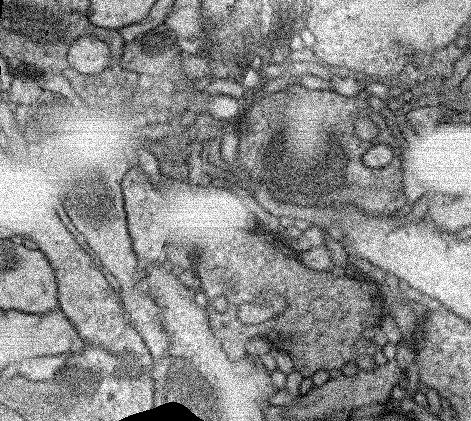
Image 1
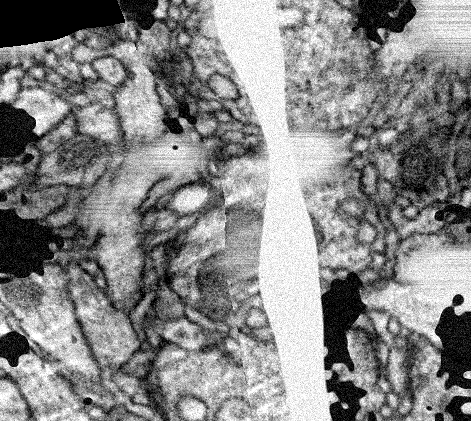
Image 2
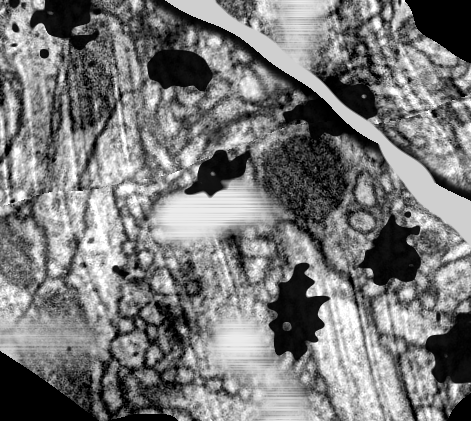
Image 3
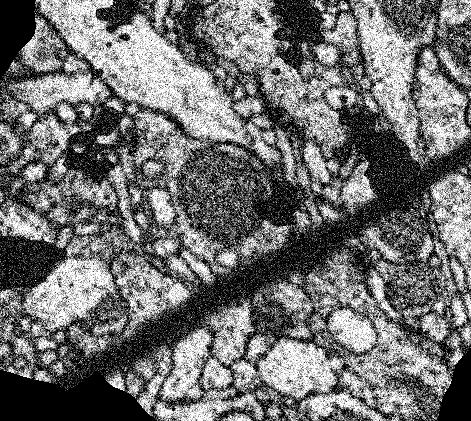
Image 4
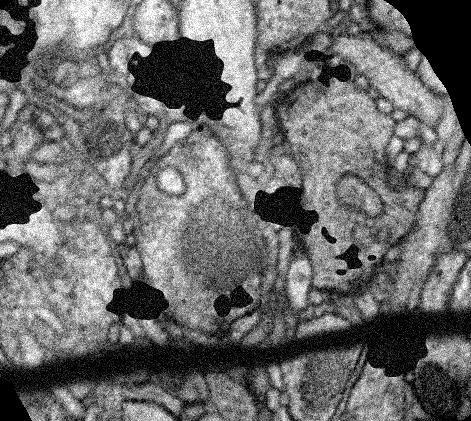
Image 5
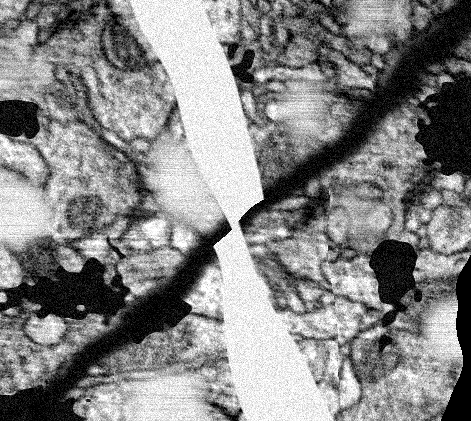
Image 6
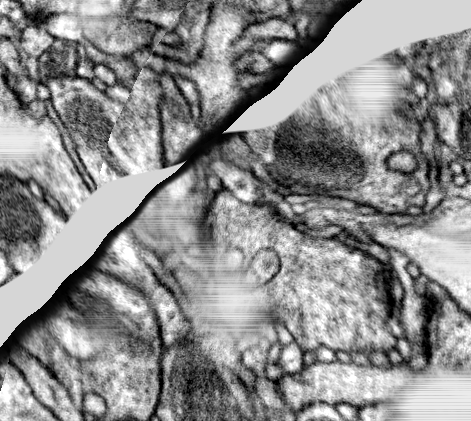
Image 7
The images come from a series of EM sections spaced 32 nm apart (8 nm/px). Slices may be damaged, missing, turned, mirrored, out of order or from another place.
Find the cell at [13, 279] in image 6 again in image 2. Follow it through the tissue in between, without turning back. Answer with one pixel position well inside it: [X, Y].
[36, 110]

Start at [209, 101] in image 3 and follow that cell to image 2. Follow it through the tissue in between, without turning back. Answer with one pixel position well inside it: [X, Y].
[166, 220]

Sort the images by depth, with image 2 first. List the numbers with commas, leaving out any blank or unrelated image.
2, 7, 5, 1, 3, 4, 6

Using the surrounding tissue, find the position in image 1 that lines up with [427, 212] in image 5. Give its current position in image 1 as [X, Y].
[215, 355]

